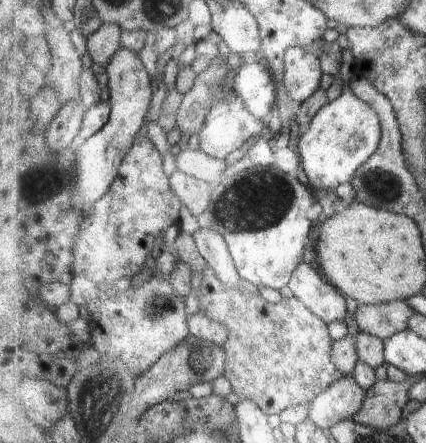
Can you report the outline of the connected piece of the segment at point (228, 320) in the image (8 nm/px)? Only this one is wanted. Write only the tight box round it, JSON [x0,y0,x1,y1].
[198,267,345,415]

